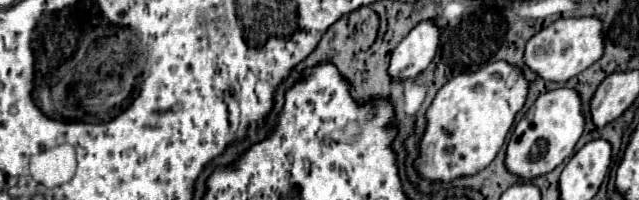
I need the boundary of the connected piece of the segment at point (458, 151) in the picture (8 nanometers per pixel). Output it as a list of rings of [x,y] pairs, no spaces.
[[[492,63],[478,73],[450,79],[434,97],[426,111],[426,129],[418,143],[420,155],[414,167],[420,177],[440,183],[452,183],[458,177],[476,175],[486,169],[514,123],[516,113],[524,107],[528,81],[518,67]]]

